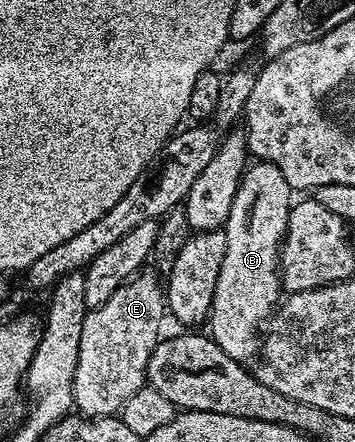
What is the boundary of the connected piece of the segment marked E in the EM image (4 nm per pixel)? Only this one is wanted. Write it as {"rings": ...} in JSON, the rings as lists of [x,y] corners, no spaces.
{"rings":[[[154,271],[139,272],[121,285],[102,305],[95,305],[87,312],[80,331],[80,351],[74,372],[73,408],[83,417],[113,417],[126,400],[132,398],[147,384],[146,368],[152,351],[158,346],[162,329],[162,313],[167,312],[164,285]]]}

